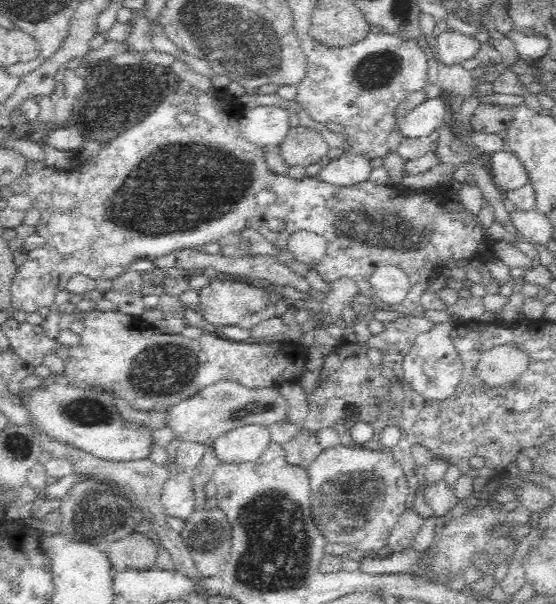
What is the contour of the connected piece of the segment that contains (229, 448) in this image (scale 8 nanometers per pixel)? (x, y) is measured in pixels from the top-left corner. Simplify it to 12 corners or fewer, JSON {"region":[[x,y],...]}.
{"region":[[247,424],[220,435],[220,463],[255,462],[270,444],[268,427]]}

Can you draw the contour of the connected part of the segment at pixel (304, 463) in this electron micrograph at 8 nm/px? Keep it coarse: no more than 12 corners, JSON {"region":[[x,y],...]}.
{"region":[[316,433],[281,444],[286,463],[304,470],[323,451]]}

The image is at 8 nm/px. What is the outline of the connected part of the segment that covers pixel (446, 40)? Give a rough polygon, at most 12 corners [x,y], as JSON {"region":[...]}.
{"region":[[473,35],[437,36],[436,65],[462,65],[478,53]]}

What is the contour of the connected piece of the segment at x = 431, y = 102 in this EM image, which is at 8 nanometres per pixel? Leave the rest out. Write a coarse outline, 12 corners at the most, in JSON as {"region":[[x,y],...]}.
{"region":[[427,98],[397,117],[403,138],[428,137],[449,119],[447,100]]}

